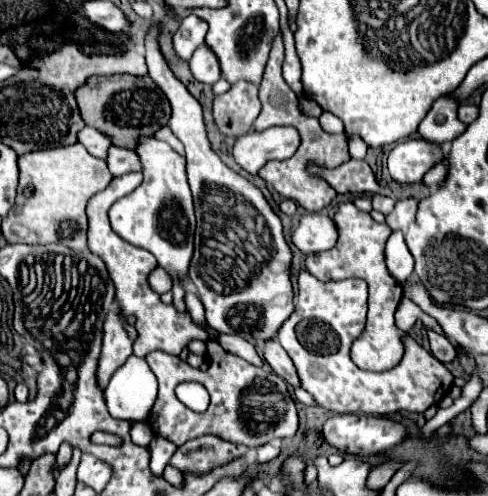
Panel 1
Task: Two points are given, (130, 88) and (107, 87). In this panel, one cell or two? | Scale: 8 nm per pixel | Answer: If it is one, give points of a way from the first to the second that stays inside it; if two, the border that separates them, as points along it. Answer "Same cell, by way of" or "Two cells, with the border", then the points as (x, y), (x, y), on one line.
Same cell, by way of (119, 83)

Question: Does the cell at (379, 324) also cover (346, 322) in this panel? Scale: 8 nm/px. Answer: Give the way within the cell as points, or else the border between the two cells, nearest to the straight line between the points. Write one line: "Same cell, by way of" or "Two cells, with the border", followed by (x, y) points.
Two cells, with the border (367, 284), (367, 321), (363, 333), (358, 339), (356, 339), (353, 342), (351, 346), (350, 357), (352, 358), (353, 362)

